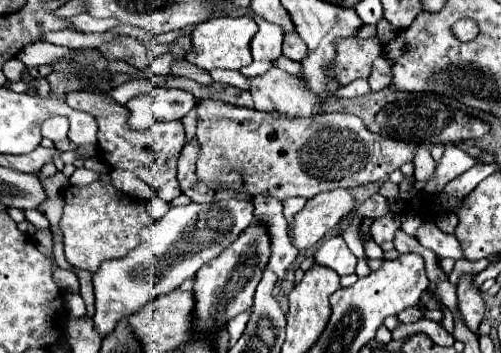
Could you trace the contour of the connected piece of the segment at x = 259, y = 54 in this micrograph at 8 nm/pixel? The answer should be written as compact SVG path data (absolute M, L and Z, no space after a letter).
M255 17L259 31L253 37L253 63L245 69L239 69L239 73L245 73L245 77L263 75L267 69L273 67L273 61L283 55L283 33L277 25L263 21L261 17Z

